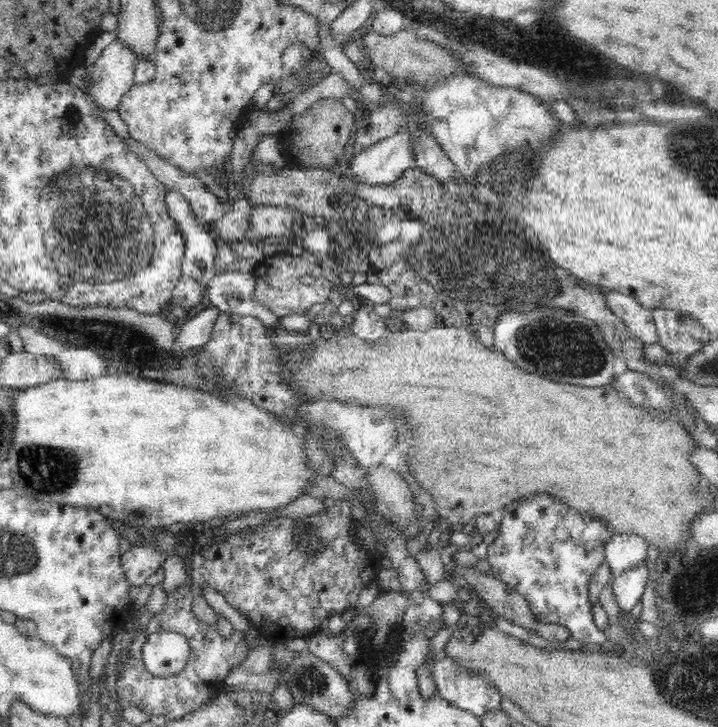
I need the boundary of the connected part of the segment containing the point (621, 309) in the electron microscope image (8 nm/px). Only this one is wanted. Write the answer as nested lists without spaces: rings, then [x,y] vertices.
[[[604,292],[605,305],[621,318],[632,336],[644,343],[655,343],[658,335],[652,318],[652,310],[644,308],[635,298],[619,292]]]

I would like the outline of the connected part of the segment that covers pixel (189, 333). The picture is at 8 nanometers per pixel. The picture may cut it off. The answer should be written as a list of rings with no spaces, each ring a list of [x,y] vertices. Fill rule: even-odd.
[[[207,306],[196,316],[187,317],[181,322],[181,330],[174,348],[174,355],[179,357],[184,351],[206,345],[221,312],[214,306]]]

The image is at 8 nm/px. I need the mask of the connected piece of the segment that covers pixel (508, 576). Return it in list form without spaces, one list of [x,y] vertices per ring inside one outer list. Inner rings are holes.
[[[550,494],[526,496],[526,500],[516,500],[501,509],[496,538],[487,546],[487,560],[492,574],[498,580],[514,588],[527,599],[531,612],[542,623],[565,626],[569,637],[576,642],[583,642],[586,648],[604,649],[607,636],[598,630],[593,619],[588,582],[597,568],[605,562],[605,547],[613,532],[604,520],[595,519],[580,511],[575,511],[568,504]]]

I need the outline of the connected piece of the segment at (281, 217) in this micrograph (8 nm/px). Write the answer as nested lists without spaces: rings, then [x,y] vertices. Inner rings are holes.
[[[250,203],[248,230],[246,236],[250,238],[268,238],[268,236],[288,236],[292,226],[292,214],[288,213],[286,206],[263,205]]]

